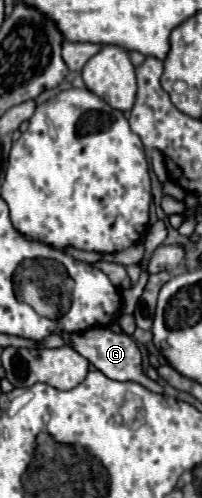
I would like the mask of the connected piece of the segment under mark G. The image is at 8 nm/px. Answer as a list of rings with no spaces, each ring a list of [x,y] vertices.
[[[90,328],[86,332],[74,332],[70,334],[70,346],[78,350],[92,366],[96,366],[104,376],[118,380],[118,382],[138,382],[144,388],[152,392],[164,392],[162,386],[158,386],[154,380],[150,380],[142,370],[142,354],[128,334],[116,334],[110,328]]]

